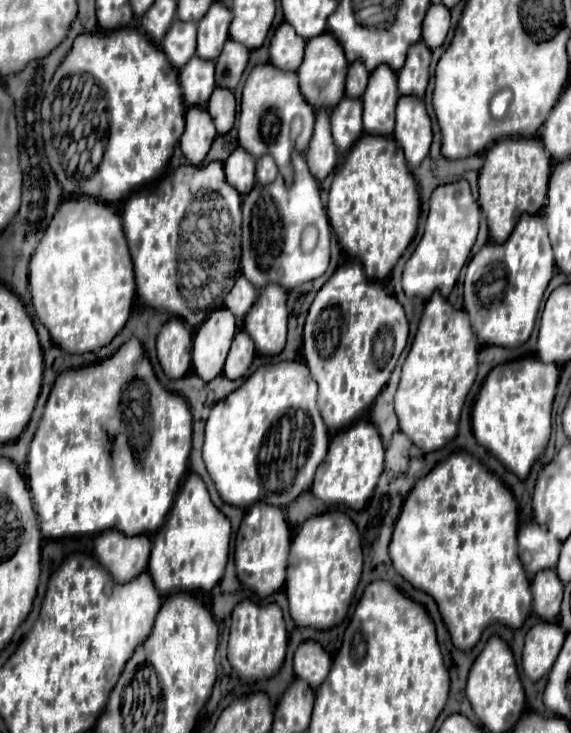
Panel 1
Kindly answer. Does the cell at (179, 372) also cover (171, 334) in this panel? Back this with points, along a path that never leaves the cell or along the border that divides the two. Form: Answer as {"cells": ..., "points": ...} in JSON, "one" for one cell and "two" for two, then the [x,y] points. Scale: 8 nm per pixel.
{"cells":"one","points":[[175,364],[182,339]]}

